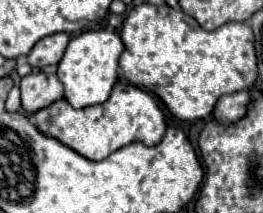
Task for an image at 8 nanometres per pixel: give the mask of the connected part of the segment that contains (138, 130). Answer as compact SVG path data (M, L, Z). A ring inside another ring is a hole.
M117 82L109 100L103 104L75 110L65 98L61 98L51 106L37 110L31 118L41 134L59 140L67 148L95 162L105 160L111 152L133 142L155 146L165 134L165 118L157 106L157 100L149 92L125 82Z

